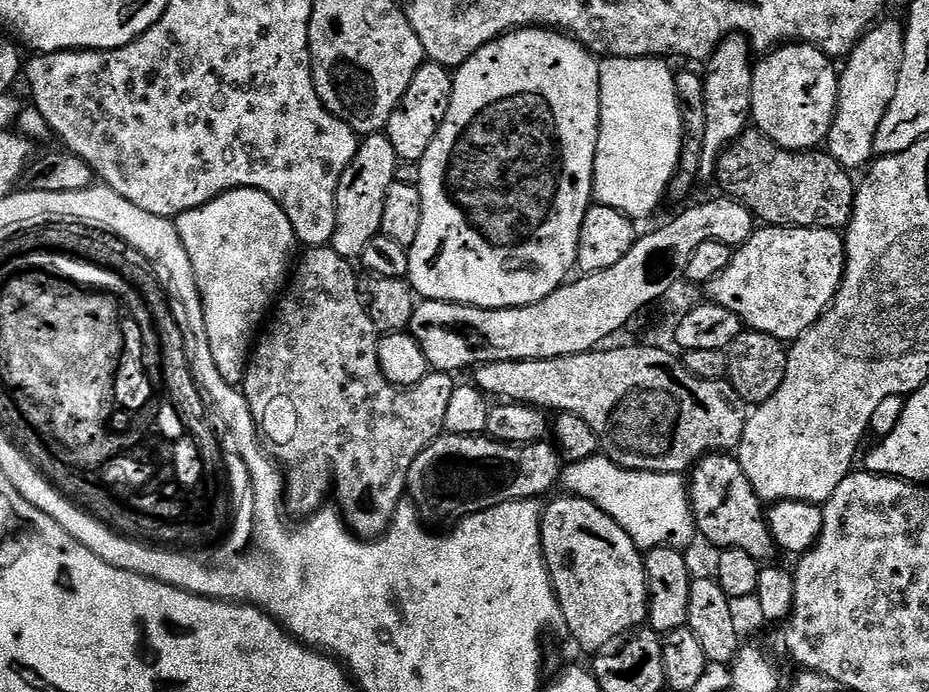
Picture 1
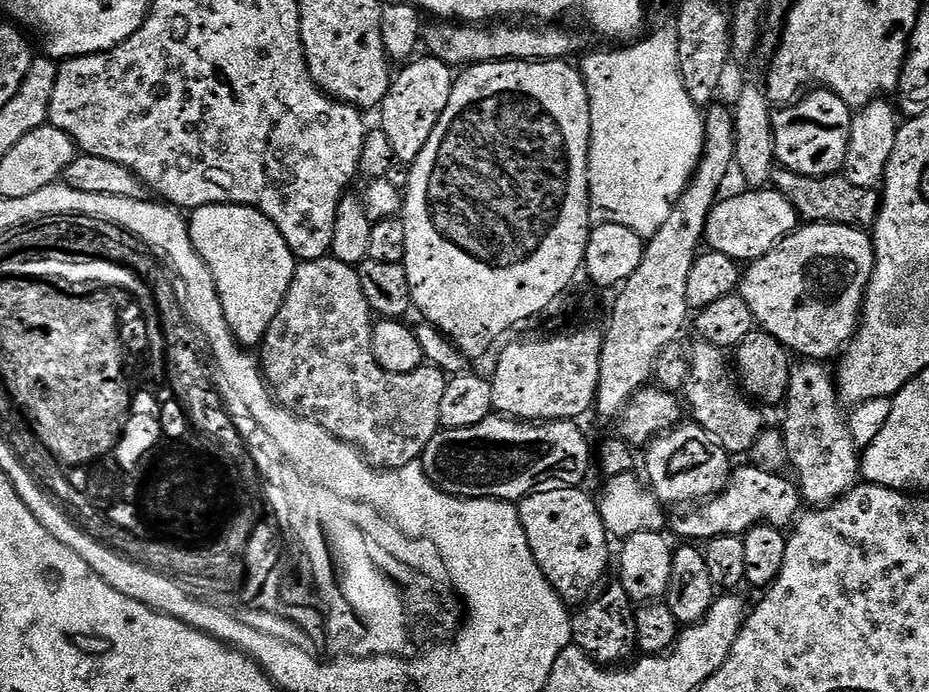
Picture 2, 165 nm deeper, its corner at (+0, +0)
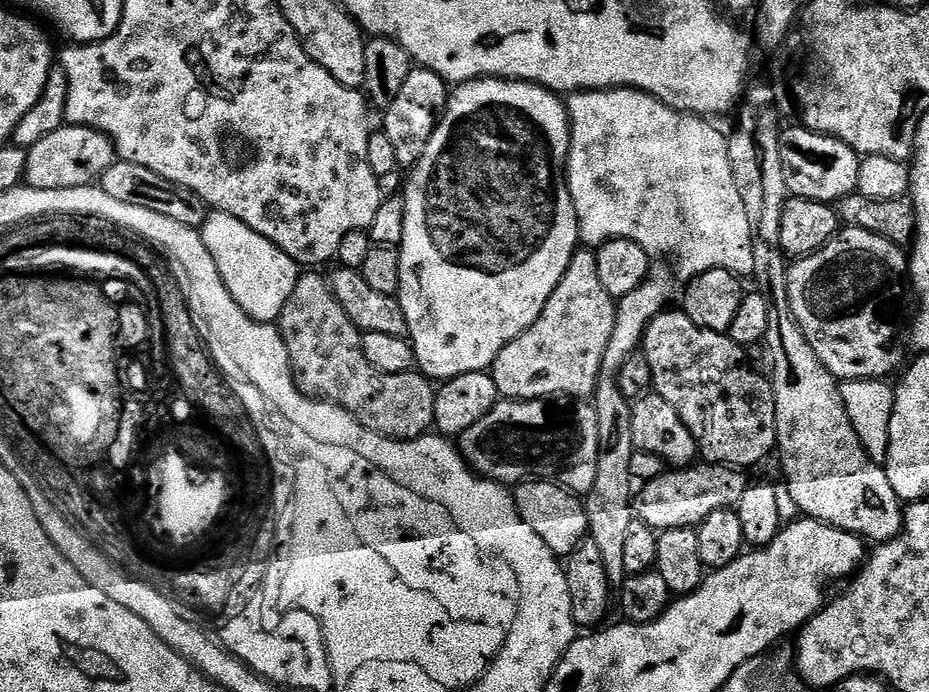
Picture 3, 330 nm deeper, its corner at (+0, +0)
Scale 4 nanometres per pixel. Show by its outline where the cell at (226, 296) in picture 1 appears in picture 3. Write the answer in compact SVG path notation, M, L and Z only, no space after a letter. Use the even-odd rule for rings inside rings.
M209 211L199 234L206 242L206 250L210 250L210 258L214 258L214 266L218 266L218 274L222 274L222 282L226 282L226 290L230 290L230 298L234 298L250 318L263 324L276 324L282 306L286 306L290 294L294 294L294 286L302 275L301 265L290 258L290 254L278 250L274 242L250 230L246 222L238 222L238 218L225 212Z

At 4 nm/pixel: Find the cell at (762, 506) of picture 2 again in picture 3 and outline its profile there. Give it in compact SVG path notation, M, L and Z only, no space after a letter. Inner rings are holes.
M696 462L687 468L666 470L658 478L639 485L634 496L635 519L641 520L646 526L655 528L657 533L666 530L678 530L679 528L697 529L703 520L710 518L710 514L714 514L723 508L735 509L746 487L744 476L743 471L727 468L725 464L710 464L707 462Z

